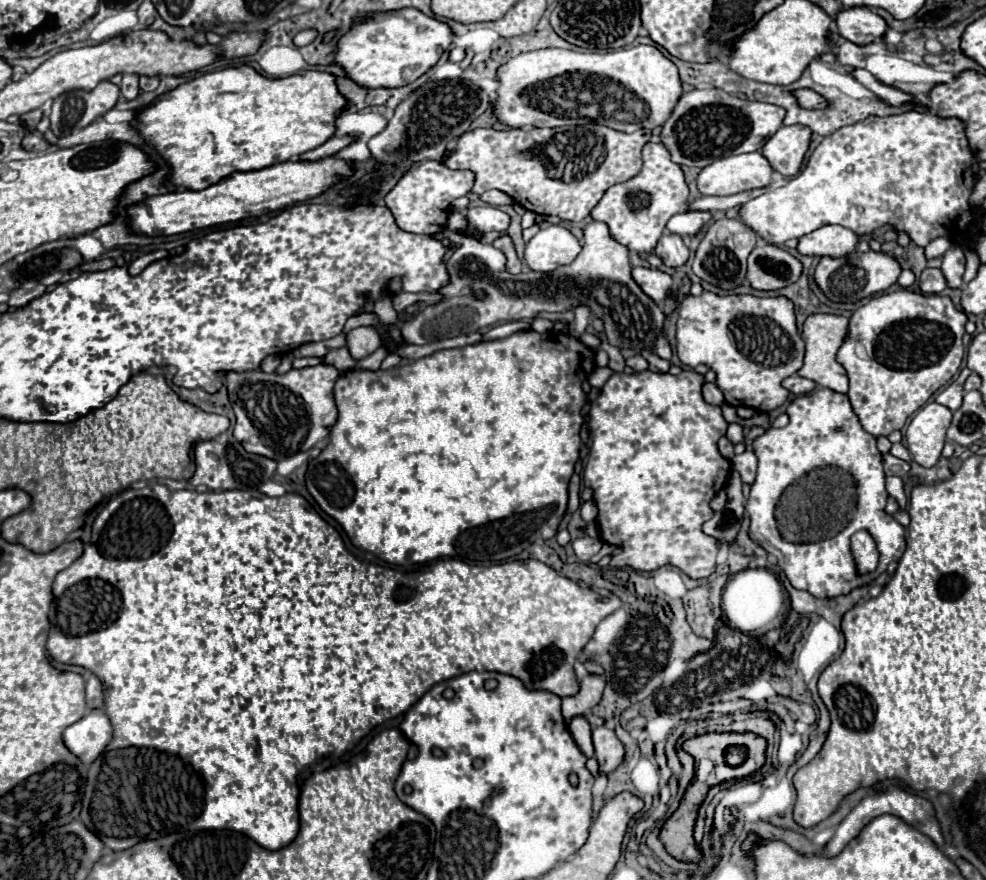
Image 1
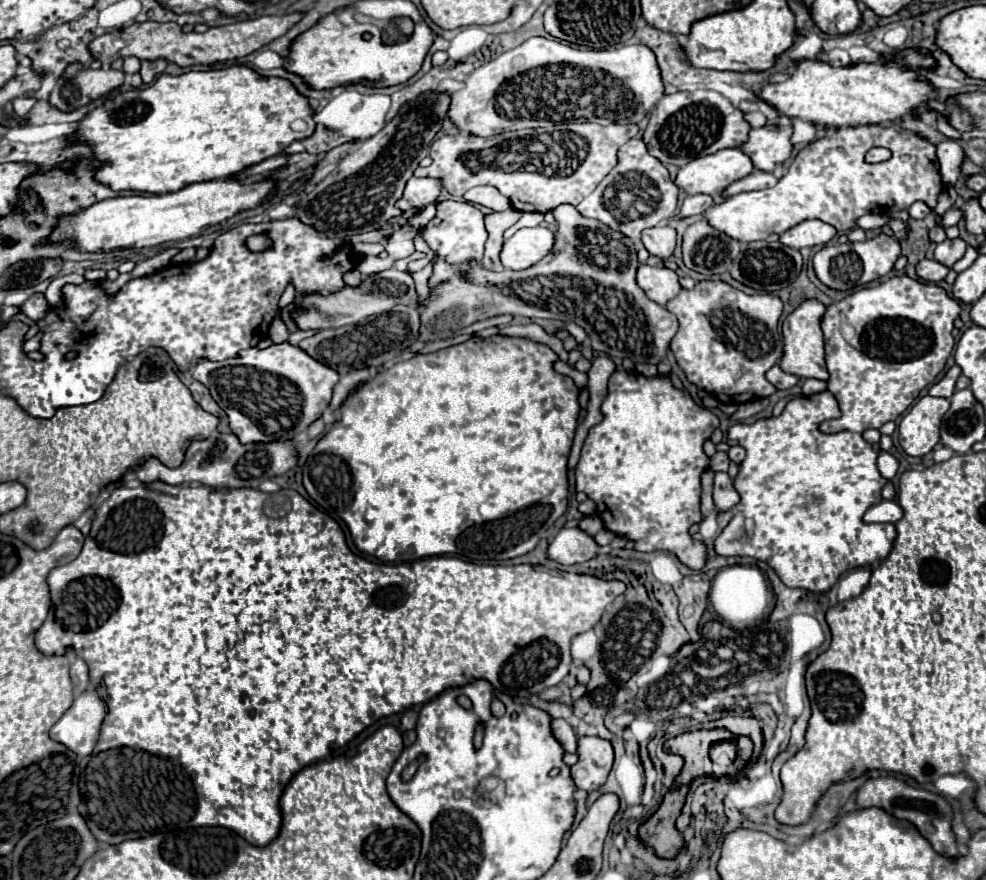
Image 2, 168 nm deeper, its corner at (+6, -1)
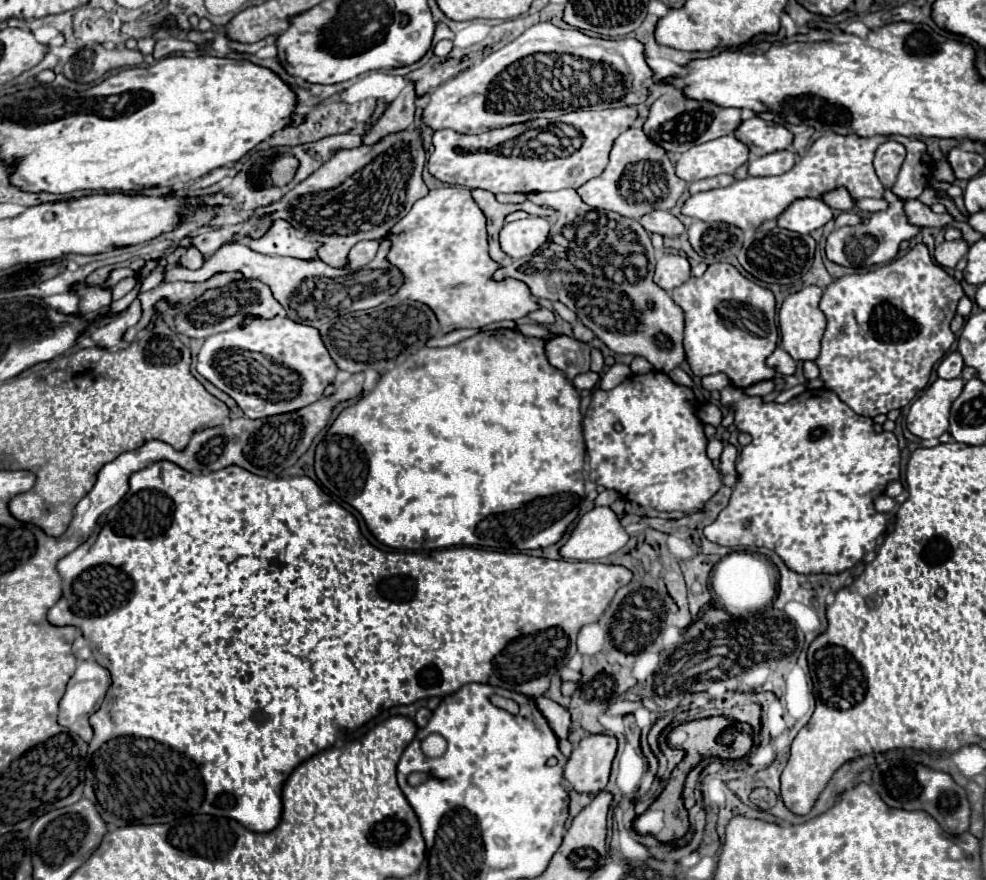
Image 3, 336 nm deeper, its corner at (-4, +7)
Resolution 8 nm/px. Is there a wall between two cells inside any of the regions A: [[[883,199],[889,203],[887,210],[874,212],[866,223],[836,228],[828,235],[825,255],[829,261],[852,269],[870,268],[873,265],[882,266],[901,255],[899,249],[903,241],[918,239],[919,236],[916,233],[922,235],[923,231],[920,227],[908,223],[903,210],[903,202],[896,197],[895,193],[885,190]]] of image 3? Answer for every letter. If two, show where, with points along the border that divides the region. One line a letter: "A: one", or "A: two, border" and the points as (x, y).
A: one

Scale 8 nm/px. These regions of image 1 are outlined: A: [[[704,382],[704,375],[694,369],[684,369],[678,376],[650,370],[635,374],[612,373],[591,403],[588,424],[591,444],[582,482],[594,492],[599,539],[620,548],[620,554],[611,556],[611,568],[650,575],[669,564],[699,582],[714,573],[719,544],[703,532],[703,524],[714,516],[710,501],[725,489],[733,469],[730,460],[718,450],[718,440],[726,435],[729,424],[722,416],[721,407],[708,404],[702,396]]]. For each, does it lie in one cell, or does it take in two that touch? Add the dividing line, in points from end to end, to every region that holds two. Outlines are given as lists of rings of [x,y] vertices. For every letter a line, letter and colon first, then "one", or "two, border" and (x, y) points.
A: one

